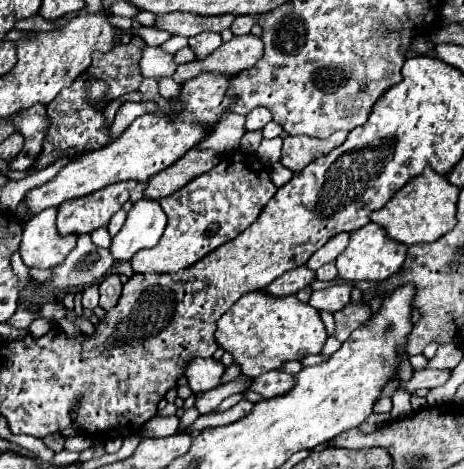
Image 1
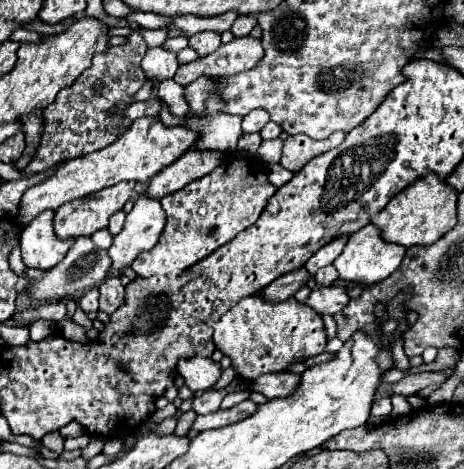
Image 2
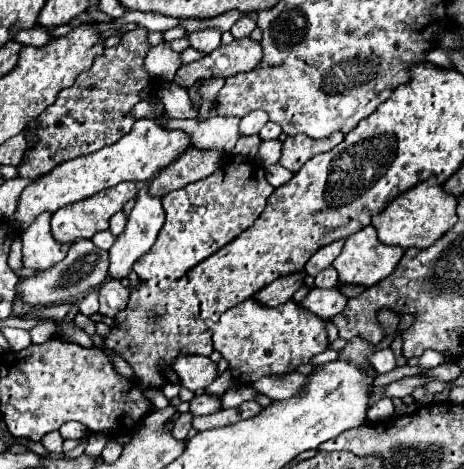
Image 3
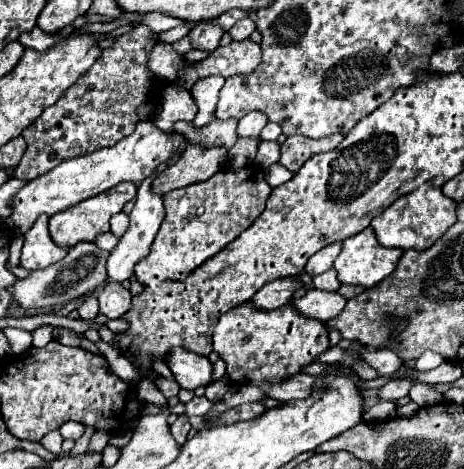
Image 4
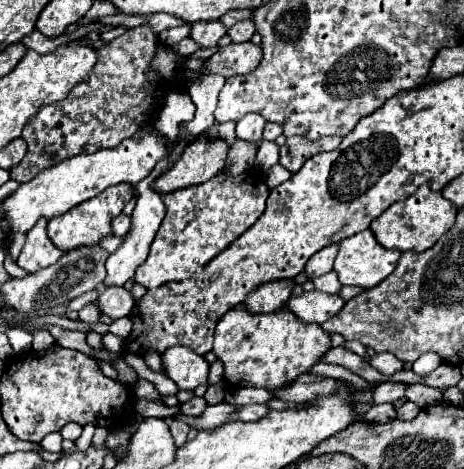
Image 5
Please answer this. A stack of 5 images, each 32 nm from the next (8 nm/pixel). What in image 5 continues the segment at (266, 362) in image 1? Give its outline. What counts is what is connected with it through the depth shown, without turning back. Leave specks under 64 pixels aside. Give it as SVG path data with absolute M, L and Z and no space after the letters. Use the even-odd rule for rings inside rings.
M242 306L232 308L228 314L224 314L214 332L214 354L218 360L224 362L224 378L230 386L258 386L258 388L278 388L280 384L286 384L292 380L292 376L300 376L308 372L322 354L330 350L330 334L320 324L304 324L300 318L296 318L288 308L280 308L270 314L252 314L250 310L244 310Z

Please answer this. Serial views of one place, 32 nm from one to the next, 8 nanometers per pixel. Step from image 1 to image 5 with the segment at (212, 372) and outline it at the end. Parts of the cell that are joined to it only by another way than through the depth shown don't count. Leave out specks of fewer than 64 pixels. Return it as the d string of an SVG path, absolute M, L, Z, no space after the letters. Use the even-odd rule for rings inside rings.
M168 348L168 352L162 354L162 364L166 368L168 378L172 378L182 390L194 390L200 384L208 384L210 364L204 356L192 352L190 348Z

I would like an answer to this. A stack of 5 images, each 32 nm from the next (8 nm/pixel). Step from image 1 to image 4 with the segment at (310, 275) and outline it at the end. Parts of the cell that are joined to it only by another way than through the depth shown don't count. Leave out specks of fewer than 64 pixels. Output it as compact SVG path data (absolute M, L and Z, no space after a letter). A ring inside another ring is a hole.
M288 276L288 278L278 278L274 282L268 282L264 288L260 288L254 296L252 302L256 304L256 308L262 310L274 310L280 308L284 304L288 304L292 300L294 290L298 290L302 286L298 276Z

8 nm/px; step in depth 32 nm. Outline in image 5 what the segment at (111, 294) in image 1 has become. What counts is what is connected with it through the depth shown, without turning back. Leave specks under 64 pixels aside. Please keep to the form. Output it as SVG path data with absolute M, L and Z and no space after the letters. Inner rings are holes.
M110 286L110 288L102 290L100 296L98 296L98 302L100 302L102 314L106 314L114 320L122 318L122 316L128 316L132 306L134 306L132 294L122 286Z

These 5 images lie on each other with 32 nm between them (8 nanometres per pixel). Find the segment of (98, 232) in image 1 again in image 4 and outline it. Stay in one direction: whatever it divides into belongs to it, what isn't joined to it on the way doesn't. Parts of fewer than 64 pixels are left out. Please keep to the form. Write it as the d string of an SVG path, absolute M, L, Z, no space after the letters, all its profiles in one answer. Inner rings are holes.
M102 232L102 234L96 236L94 244L96 244L98 248L102 248L102 250L112 250L112 248L118 244L118 238L116 238L114 234L110 234L110 232Z

